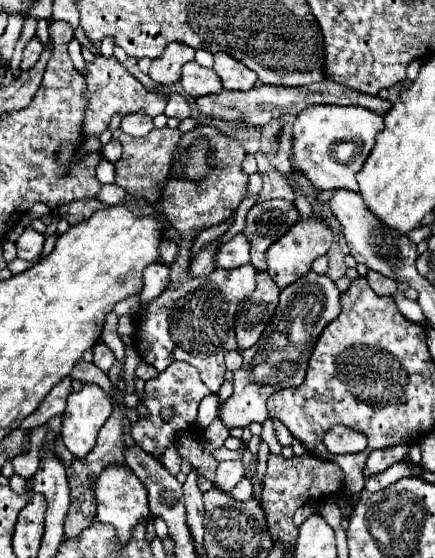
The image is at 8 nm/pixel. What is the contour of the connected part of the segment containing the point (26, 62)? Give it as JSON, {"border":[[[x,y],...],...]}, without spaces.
{"border":[[[32,38],[32,40],[28,42],[28,46],[24,48],[24,58],[22,58],[22,64],[20,64],[20,68],[22,68],[22,70],[28,70],[28,68],[32,68],[32,66],[36,64],[36,60],[40,58],[42,50],[44,50],[44,44],[42,44],[38,38]]]}

